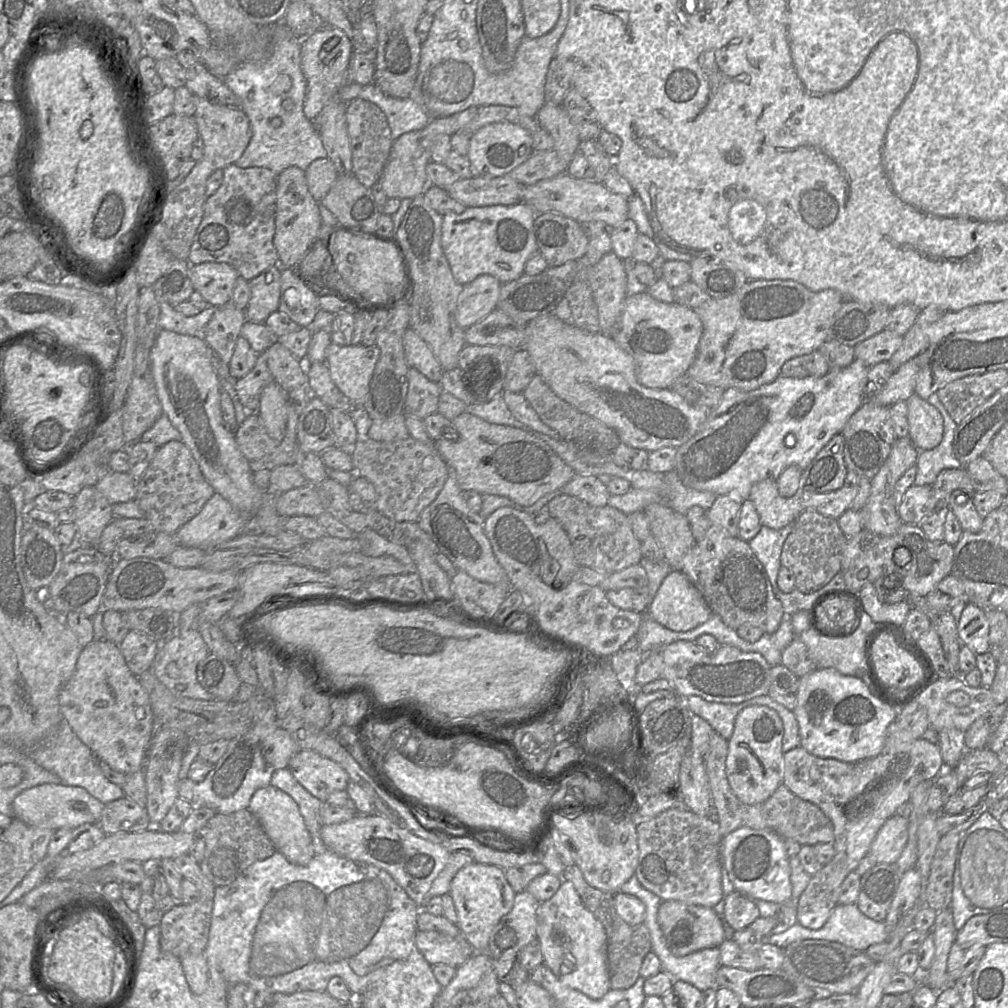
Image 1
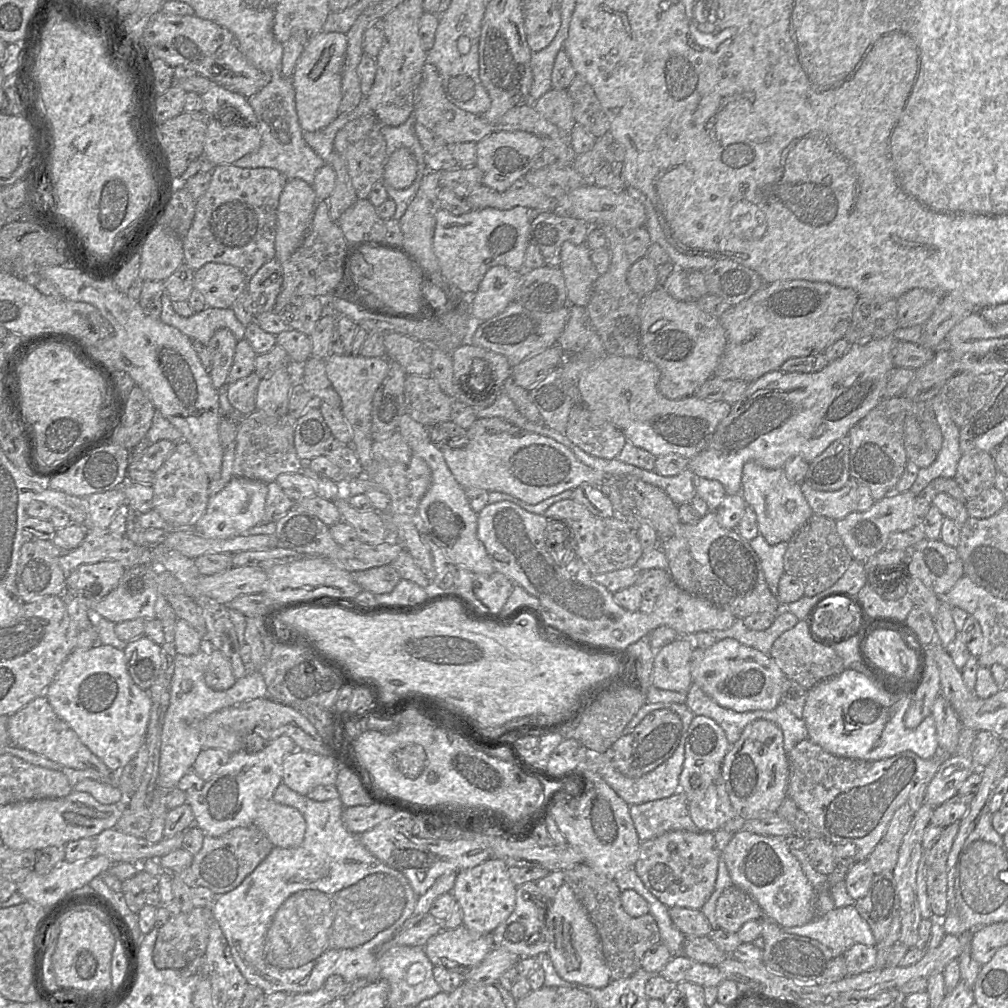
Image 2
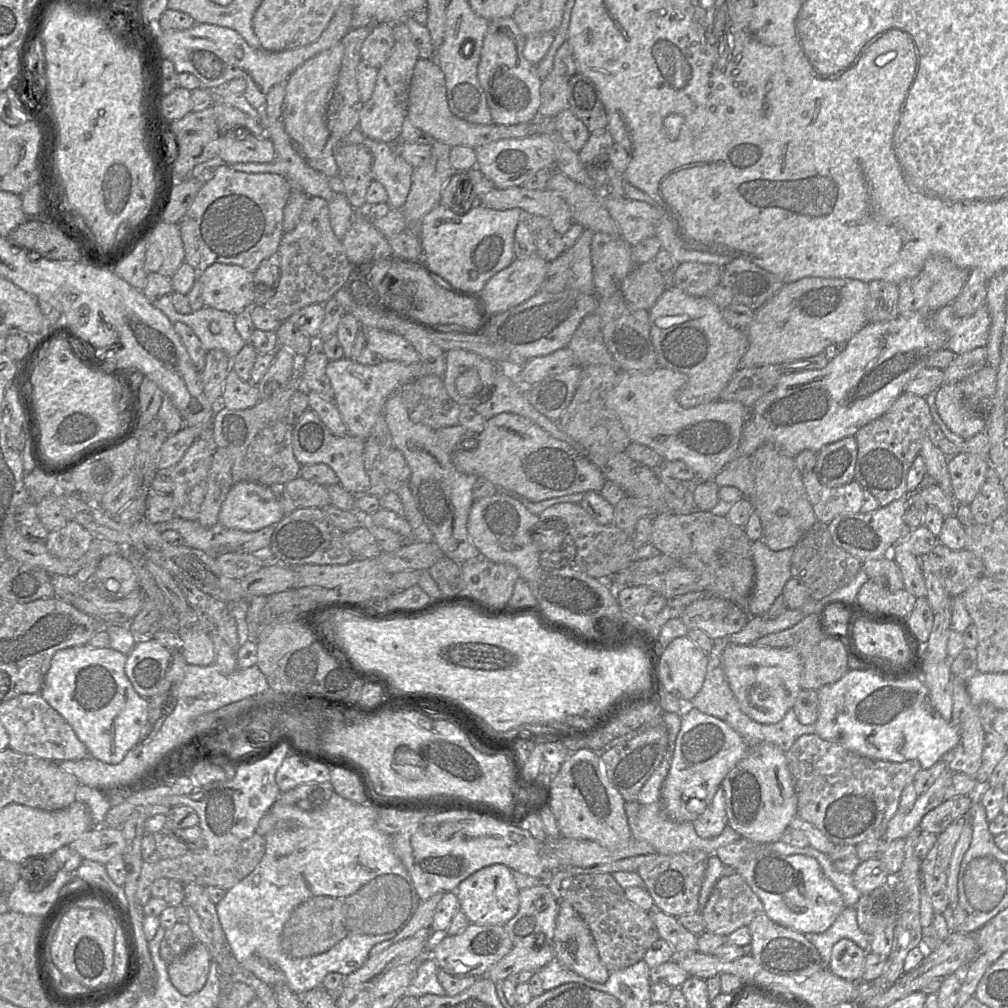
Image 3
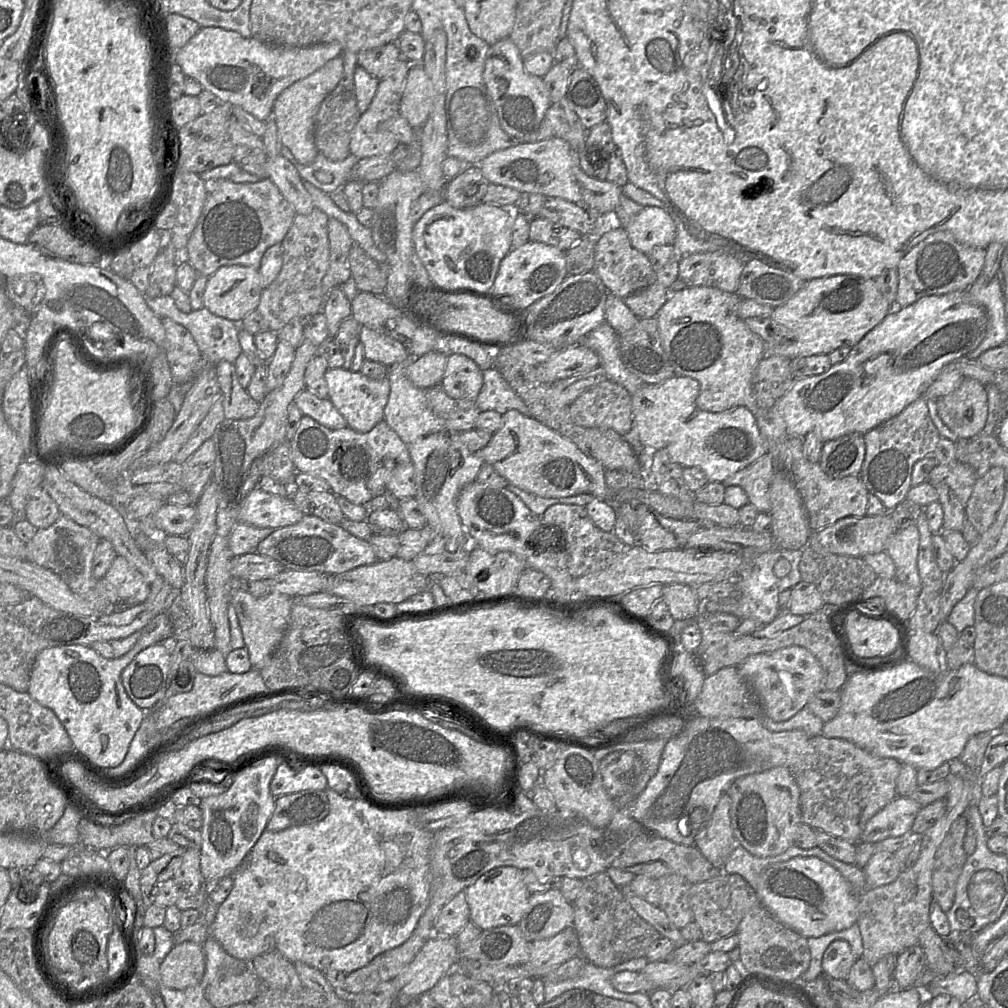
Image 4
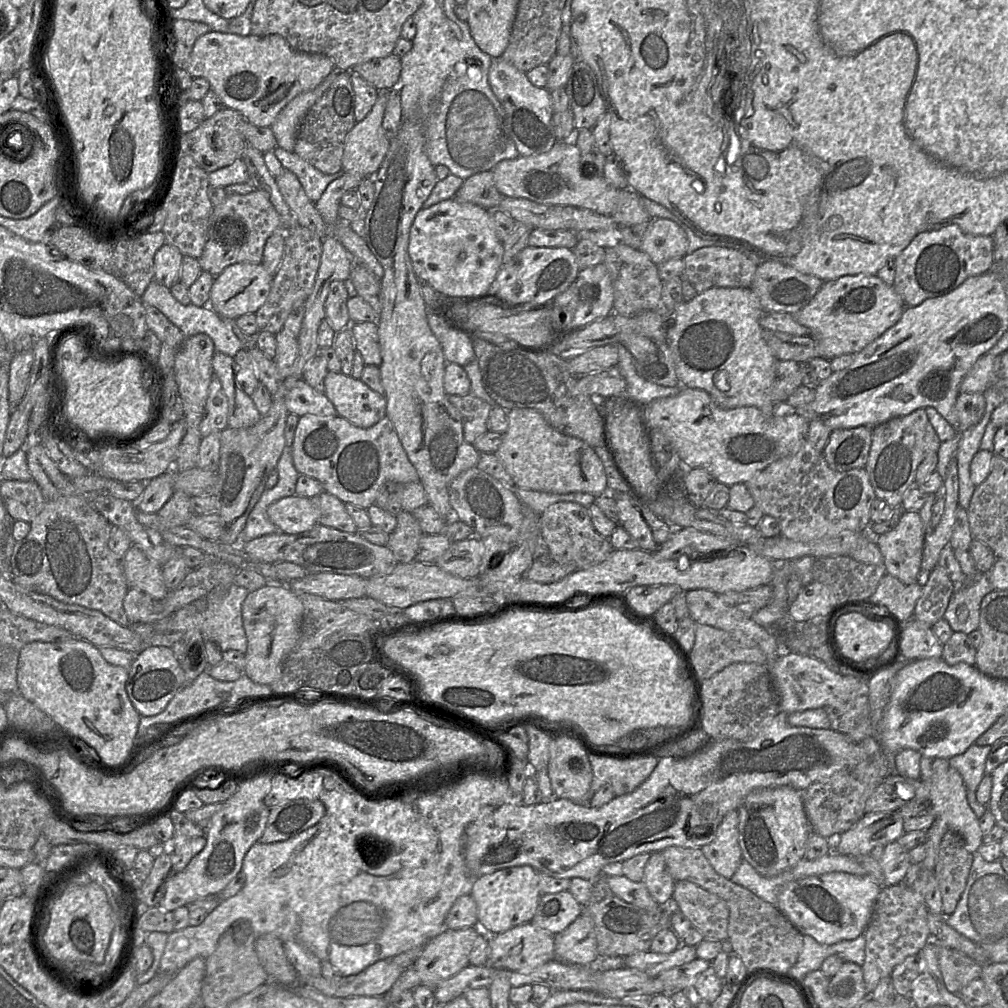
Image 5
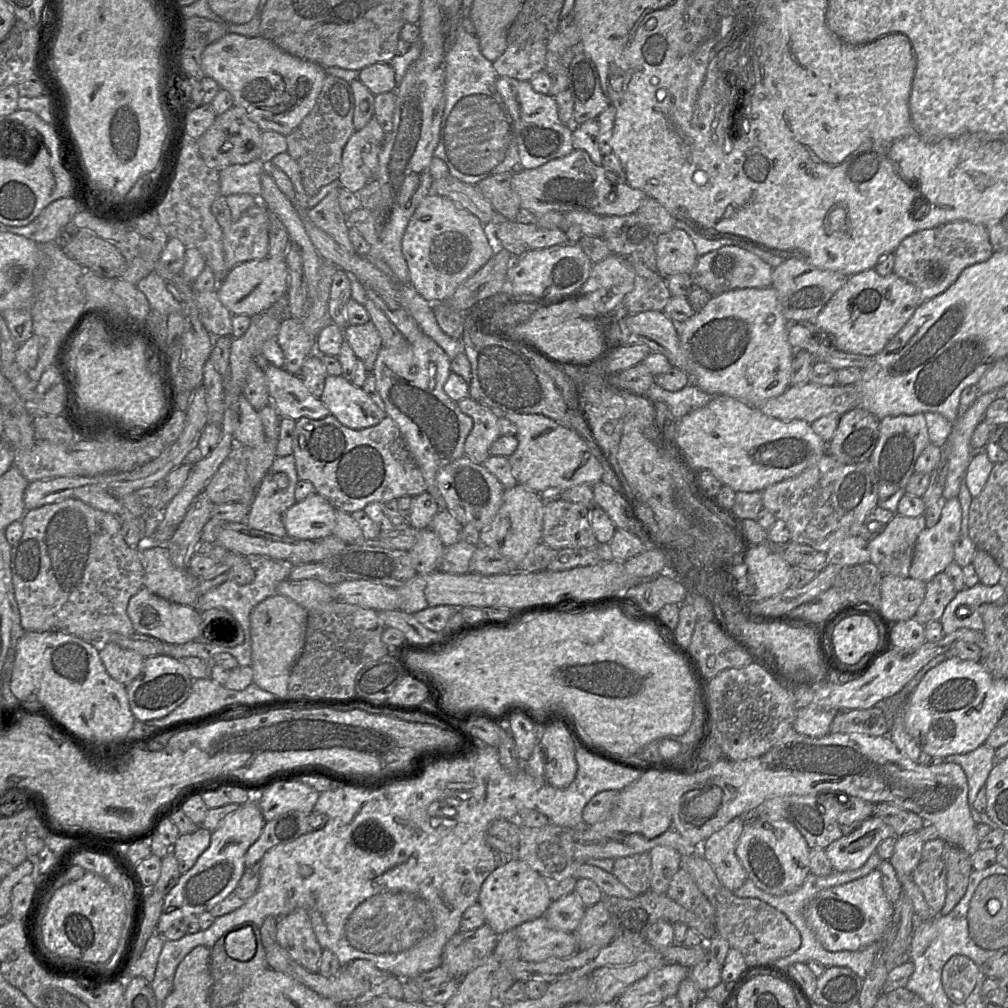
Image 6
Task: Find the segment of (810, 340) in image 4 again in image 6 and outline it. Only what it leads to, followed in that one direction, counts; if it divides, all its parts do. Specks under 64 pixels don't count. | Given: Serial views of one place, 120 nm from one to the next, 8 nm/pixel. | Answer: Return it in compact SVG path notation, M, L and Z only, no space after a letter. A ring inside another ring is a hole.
M869 269L848 277L814 319L815 326L832 339L837 350L873 357L885 347L921 305L918 289L891 273L879 275Z

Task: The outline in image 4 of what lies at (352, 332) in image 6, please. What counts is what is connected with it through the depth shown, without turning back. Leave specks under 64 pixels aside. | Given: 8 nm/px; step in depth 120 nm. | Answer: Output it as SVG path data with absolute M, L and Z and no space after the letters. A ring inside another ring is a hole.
M361 326L359 341L363 344L364 359L381 363L386 367L407 361L410 354L400 341L384 332Z

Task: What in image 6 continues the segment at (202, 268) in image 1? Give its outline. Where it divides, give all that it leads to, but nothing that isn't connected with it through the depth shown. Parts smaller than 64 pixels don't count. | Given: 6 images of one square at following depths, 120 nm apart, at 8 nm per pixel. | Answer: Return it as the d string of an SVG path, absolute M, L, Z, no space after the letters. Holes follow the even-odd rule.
M267 257L240 263L228 271L216 289L218 298L232 315L252 317L269 309L288 290L288 268L284 259Z

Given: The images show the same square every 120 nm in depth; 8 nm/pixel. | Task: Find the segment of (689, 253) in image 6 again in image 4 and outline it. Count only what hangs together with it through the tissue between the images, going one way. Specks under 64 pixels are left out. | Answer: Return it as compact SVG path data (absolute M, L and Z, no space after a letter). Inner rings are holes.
M643 207L624 228L633 248L648 254L655 246L671 245L676 226L670 214L658 207Z

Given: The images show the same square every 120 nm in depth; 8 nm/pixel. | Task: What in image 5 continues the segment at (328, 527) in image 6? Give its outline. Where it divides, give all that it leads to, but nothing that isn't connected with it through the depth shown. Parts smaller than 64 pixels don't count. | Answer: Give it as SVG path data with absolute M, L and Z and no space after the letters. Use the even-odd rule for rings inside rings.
M297 495L284 497L272 503L267 514L280 532L300 534L318 524L319 510L311 498Z

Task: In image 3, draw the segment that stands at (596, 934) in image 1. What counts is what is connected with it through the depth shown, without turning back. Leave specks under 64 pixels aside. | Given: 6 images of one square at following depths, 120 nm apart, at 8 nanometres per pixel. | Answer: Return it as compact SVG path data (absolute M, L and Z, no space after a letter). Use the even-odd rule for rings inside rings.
M564 899L558 901L559 912L552 943L555 952L555 959L564 967L590 981L605 983L609 978L610 972L599 957L599 953L589 927L568 901L565 901Z

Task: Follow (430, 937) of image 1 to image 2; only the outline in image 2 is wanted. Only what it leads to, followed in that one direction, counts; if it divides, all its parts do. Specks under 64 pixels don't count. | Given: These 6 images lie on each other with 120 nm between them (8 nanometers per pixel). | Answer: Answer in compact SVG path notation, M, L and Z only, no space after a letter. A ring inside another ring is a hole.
M462 925L454 930L442 930L432 937L423 948L426 956L434 966L465 975L484 960L494 948L494 945L490 934L474 933Z

